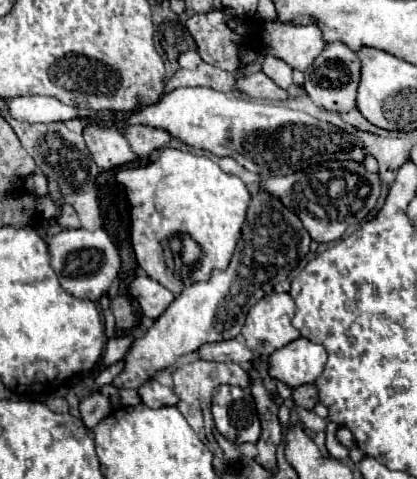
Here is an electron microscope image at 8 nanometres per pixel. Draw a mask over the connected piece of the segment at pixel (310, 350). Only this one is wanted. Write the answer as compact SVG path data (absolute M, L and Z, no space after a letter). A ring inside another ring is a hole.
M307 338L289 342L269 358L269 374L291 388L311 384L319 378L327 362L327 350Z

